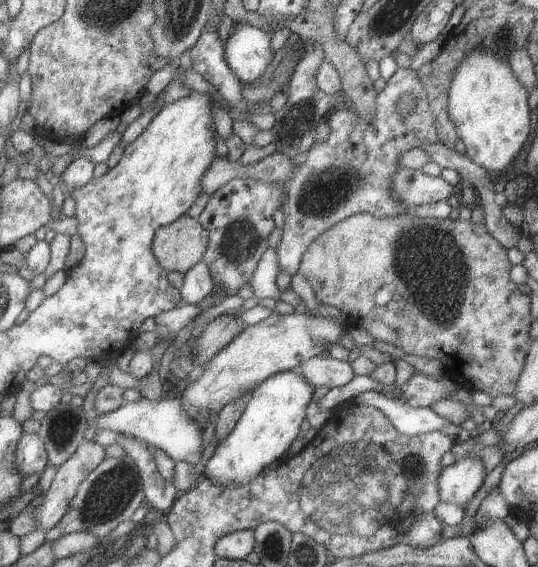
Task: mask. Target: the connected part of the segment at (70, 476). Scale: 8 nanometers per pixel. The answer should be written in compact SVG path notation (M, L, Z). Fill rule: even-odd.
M81 440L73 455L57 468L49 489L43 493L43 503L38 507L37 530L49 530L65 515L77 486L106 457L103 449L93 440Z

